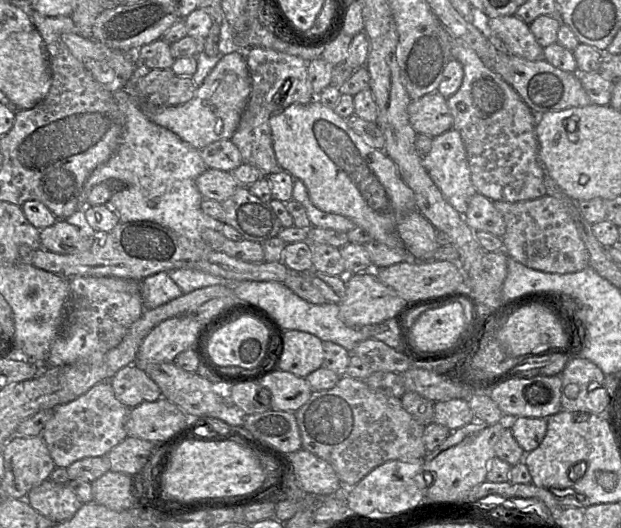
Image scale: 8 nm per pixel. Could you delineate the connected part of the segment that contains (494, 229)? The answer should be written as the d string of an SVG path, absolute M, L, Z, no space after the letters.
M478 193L469 200L468 209L463 217L474 232L484 231L500 238L506 232L505 222L494 202Z

